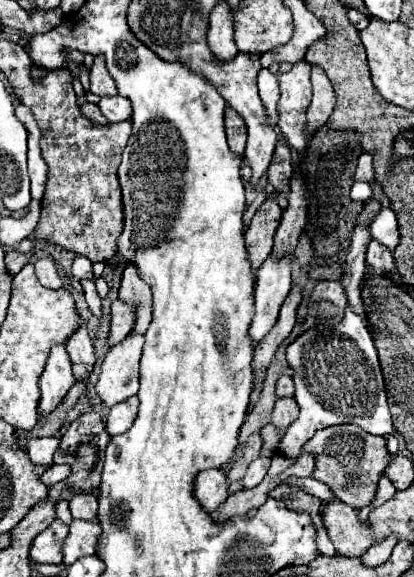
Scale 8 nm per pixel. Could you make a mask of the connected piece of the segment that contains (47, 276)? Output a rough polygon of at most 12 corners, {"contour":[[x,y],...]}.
{"contour":[[49,257],[35,261],[35,273],[45,287],[59,289],[61,279]]}

